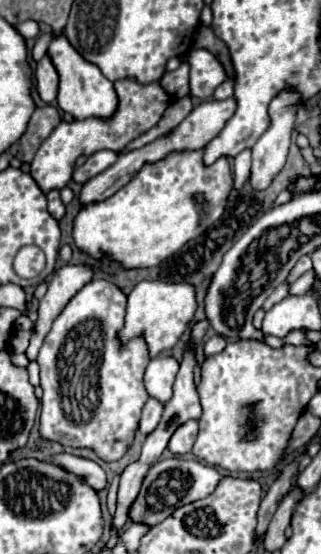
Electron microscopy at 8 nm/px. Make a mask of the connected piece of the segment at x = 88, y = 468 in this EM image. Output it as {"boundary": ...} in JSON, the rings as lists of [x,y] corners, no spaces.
{"boundary":[[[56,454],[52,458],[52,464],[80,476],[80,480],[84,480],[88,486],[92,486],[94,490],[102,490],[106,486],[106,474],[104,470],[92,462],[92,460],[86,460],[86,458],[78,458],[78,456],[72,456],[72,454]]]}

